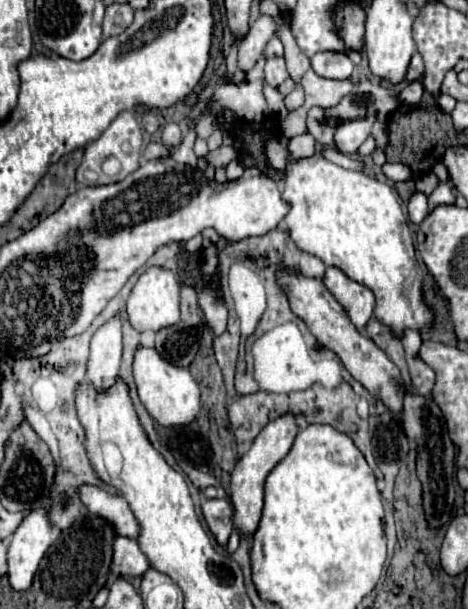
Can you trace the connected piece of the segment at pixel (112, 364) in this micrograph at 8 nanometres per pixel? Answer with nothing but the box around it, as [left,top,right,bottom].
[86,317,122,391]

